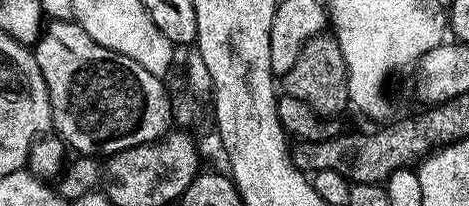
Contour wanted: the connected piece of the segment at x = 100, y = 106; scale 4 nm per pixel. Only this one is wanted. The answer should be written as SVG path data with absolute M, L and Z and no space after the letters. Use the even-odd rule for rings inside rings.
M71 19L48 22L33 44L33 54L37 69L41 69L41 77L45 77L45 89L49 89L54 134L80 156L110 157L142 143L155 143L172 130L173 99L163 88L164 80L137 65L137 61L113 49L105 49L105 45L97 45L79 23Z

